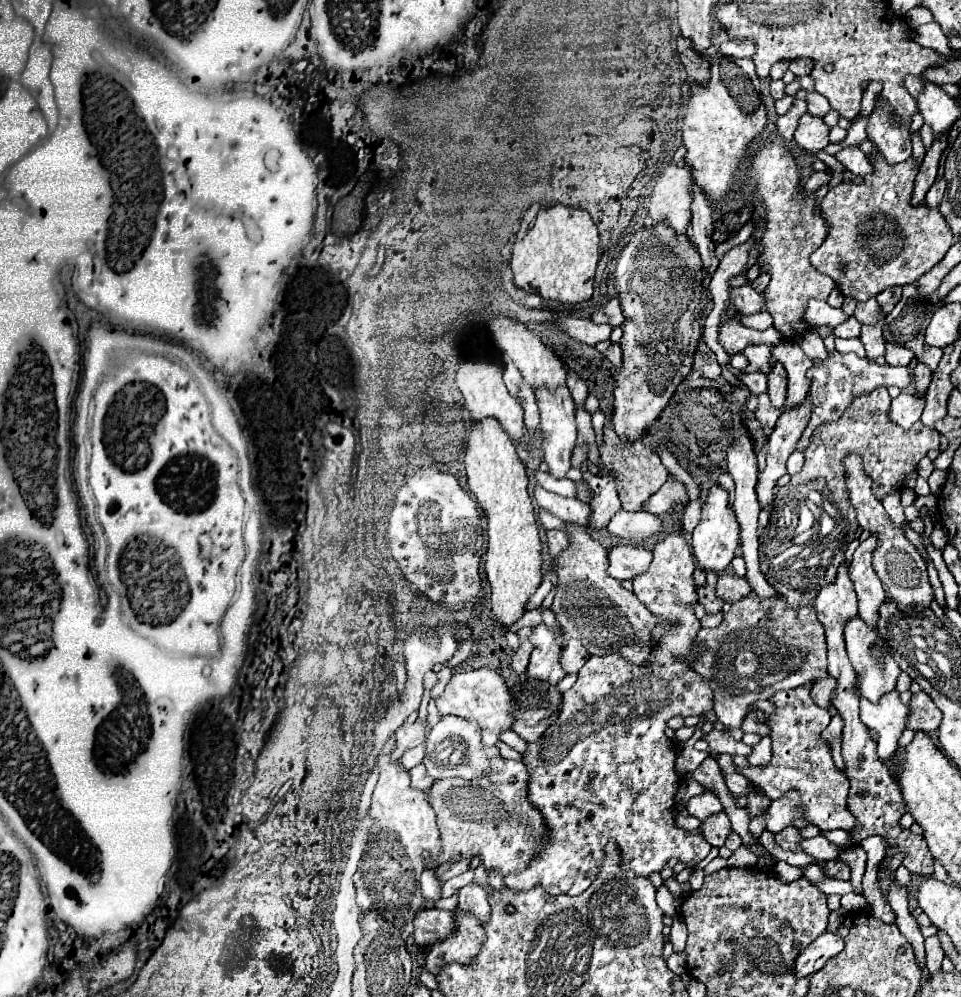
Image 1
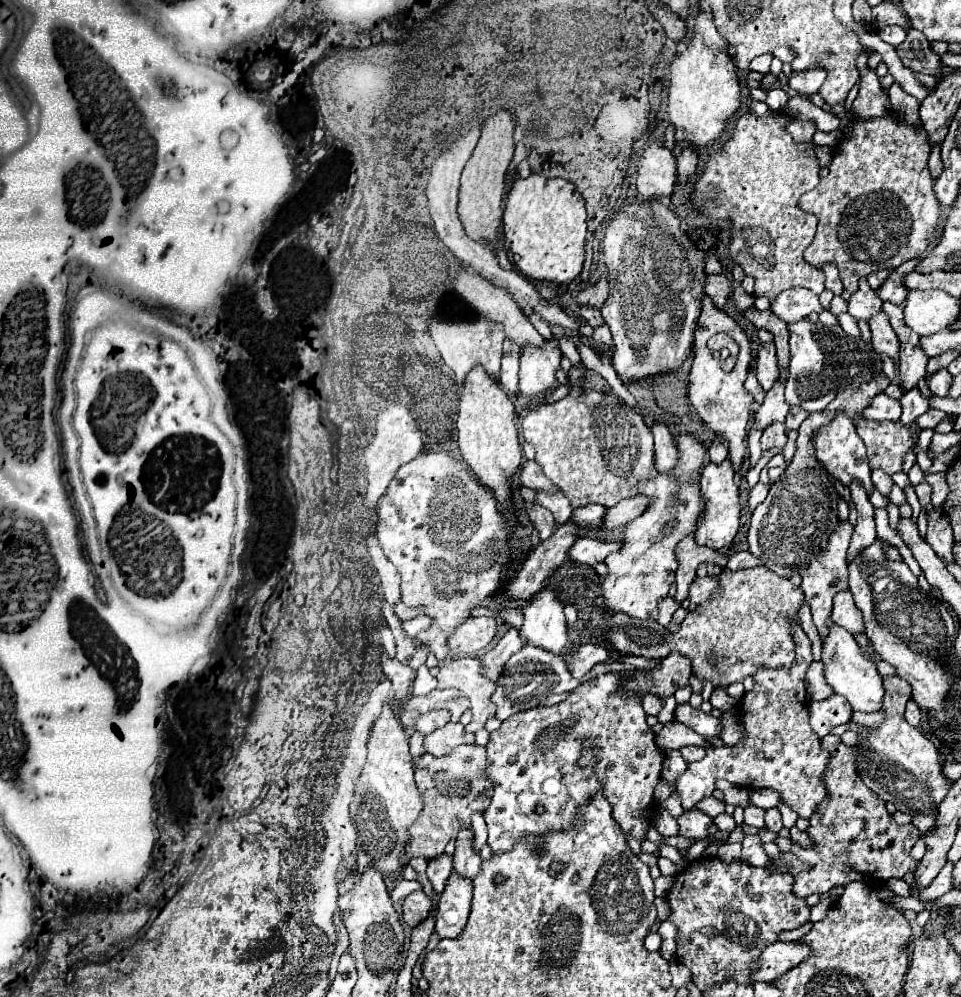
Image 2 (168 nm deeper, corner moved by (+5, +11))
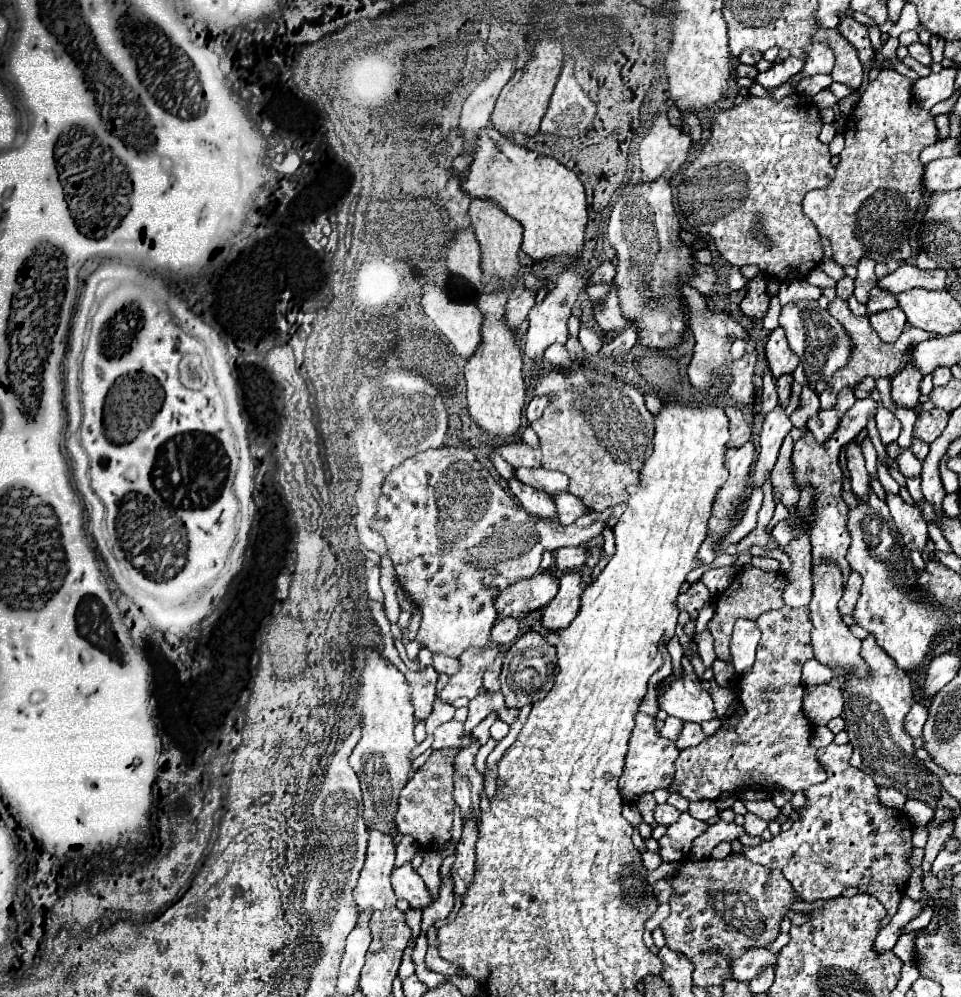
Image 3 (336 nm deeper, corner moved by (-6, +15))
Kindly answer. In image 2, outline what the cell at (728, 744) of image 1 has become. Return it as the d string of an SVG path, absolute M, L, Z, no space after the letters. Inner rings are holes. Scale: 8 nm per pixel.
M679 705L675 709L675 721L691 727L695 733L705 735L705 737L719 737L723 731L723 725L719 719L699 709L693 709L691 705Z

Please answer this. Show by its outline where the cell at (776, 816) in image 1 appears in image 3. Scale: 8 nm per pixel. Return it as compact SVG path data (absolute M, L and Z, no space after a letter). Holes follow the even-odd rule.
M746 813L746 815L744 815L744 831L746 831L748 835L760 837L766 827L768 827L768 823L762 821L762 819L758 819L756 815L752 815L752 813Z

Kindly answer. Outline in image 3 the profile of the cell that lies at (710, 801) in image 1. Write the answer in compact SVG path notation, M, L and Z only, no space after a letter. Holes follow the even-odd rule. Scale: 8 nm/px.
M782 607L776 611L762 613L756 619L756 625L762 633L758 649L756 649L756 661L752 669L738 677L738 699L742 703L740 721L730 727L720 727L714 735L706 737L700 745L688 747L680 751L680 757L676 759L674 767L674 783L668 787L668 793L678 793L680 797L688 801L716 801L724 793L734 793L744 787L760 787L760 789L788 789L788 791L804 791L810 785L826 781L824 767L816 761L816 749L810 745L812 725L802 713L802 695L804 685L800 681L802 665L814 657L812 645L810 645L810 619L808 619L808 607Z

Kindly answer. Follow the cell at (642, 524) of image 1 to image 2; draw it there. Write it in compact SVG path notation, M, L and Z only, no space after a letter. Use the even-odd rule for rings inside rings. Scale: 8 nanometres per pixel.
M585 505L573 511L573 521L581 527L587 527L591 531L601 529L601 517L605 517L605 507L603 505Z

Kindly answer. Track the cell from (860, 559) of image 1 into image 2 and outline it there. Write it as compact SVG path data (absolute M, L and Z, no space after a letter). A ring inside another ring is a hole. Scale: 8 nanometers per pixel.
M853 481L853 485L849 485L851 489L851 497L857 509L857 525L855 525L855 533L851 537L851 547L847 551L847 561L853 561L863 549L867 549L875 539L877 539L877 531L875 531L875 519L873 519L873 505L869 503L869 495L865 493L863 485Z

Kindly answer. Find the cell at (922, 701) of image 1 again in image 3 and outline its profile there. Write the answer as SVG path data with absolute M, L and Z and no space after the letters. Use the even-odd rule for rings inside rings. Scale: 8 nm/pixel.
M914 703L904 719L904 731L912 737L920 737L926 717L928 717L928 709L922 703Z

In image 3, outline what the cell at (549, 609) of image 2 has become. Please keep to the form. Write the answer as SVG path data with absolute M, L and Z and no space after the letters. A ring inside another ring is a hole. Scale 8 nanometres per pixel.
M568 571L560 577L560 589L556 597L542 609L542 623L550 631L560 631L570 625L580 609L580 597L586 583L578 571Z

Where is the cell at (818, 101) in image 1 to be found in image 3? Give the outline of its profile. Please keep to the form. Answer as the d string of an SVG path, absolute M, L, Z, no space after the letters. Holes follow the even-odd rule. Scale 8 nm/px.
M814 41L812 45L808 45L808 49L804 49L804 53L808 53L804 69L800 71L804 77L832 71L832 67L834 67L834 51L828 47L828 43Z

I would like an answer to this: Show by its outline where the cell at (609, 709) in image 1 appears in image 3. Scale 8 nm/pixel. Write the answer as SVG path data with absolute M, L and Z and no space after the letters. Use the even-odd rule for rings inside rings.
M636 715L636 727L630 737L624 775L620 777L620 791L624 793L626 801L636 801L642 793L652 793L660 787L668 787L674 777L674 761L678 757L678 747L674 741L664 739L658 735L658 729L654 727L654 719L648 715Z

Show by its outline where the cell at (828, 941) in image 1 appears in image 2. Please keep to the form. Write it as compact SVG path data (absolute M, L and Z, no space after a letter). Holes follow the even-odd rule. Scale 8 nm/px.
M777 941L765 947L759 959L759 971L753 975L753 981L775 981L805 961L809 953L811 949L803 941Z

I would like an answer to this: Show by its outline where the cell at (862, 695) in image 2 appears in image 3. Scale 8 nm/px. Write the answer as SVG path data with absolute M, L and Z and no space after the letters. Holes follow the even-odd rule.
M822 561L818 567L812 565L812 583L814 583L814 597L808 605L810 609L810 623L812 623L812 647L814 655L820 663L828 665L830 669L838 669L840 673L852 671L856 677L866 679L868 667L864 665L864 659L860 657L860 639L856 639L848 625L840 619L838 613L838 601L842 597L842 573L840 567L834 561Z

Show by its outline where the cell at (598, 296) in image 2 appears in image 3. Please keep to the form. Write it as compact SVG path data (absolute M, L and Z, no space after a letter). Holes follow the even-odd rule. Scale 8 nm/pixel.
M604 261L604 263L596 269L596 273L592 273L590 283L612 283L614 275L616 275L616 269L614 269L612 261Z

